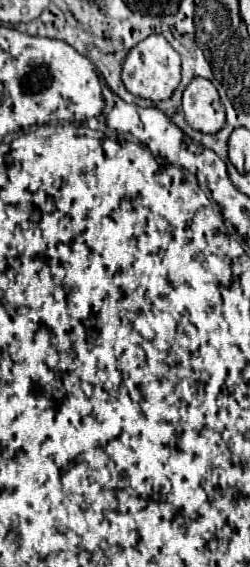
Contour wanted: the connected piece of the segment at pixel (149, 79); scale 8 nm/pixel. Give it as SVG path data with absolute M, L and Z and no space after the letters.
M150 34L148 38L132 46L132 50L128 50L122 62L122 82L126 90L136 96L142 96L154 102L166 100L172 96L172 92L180 82L180 56L162 34Z

